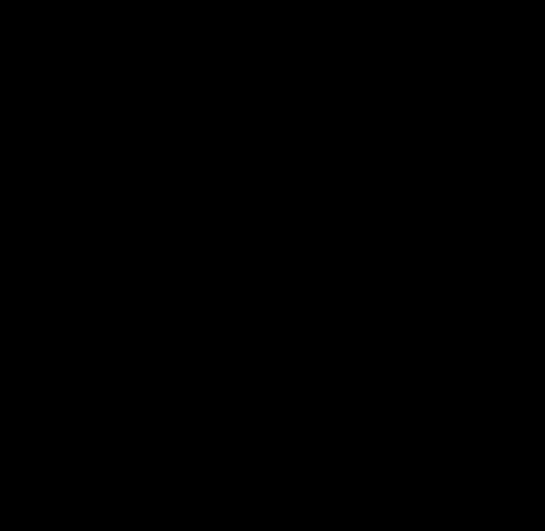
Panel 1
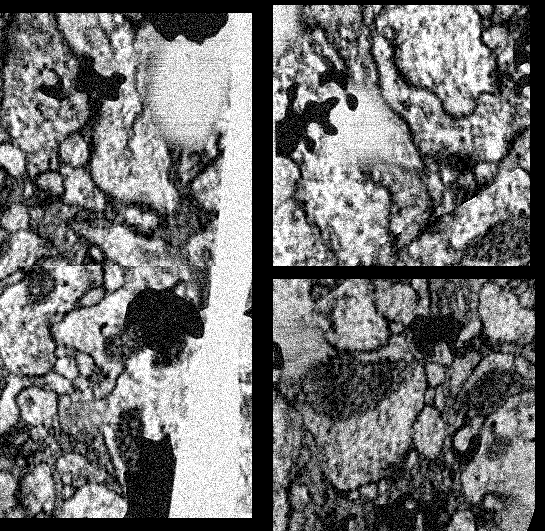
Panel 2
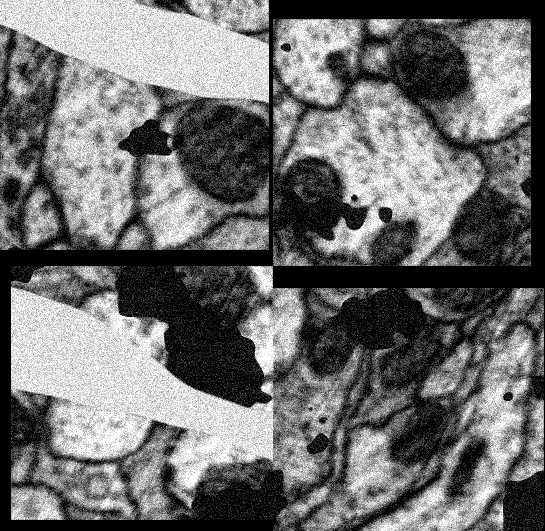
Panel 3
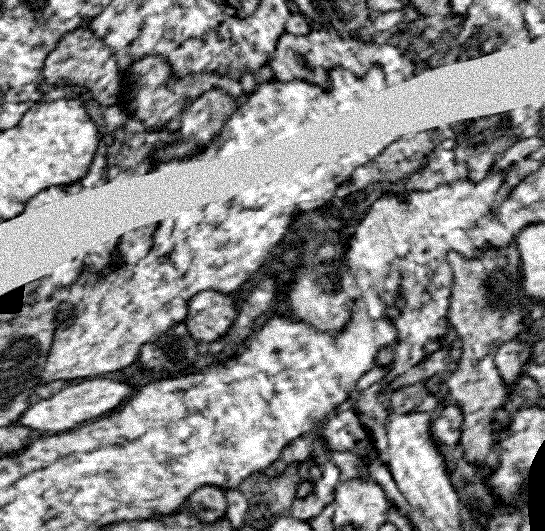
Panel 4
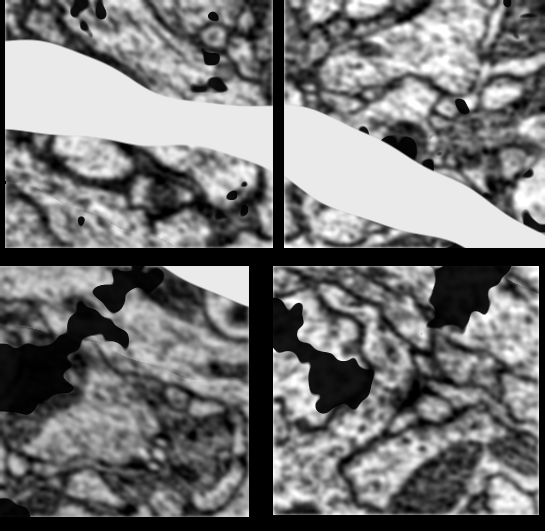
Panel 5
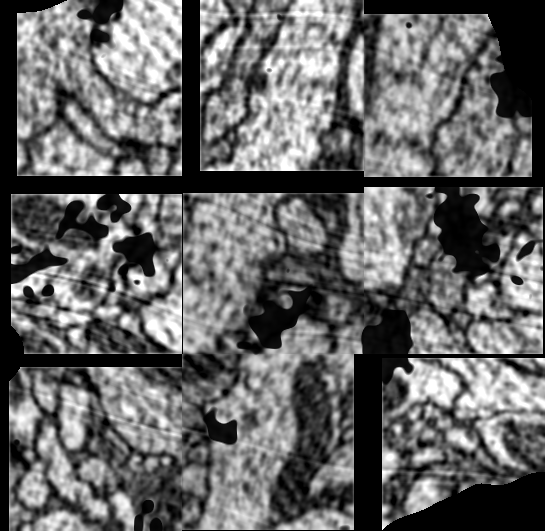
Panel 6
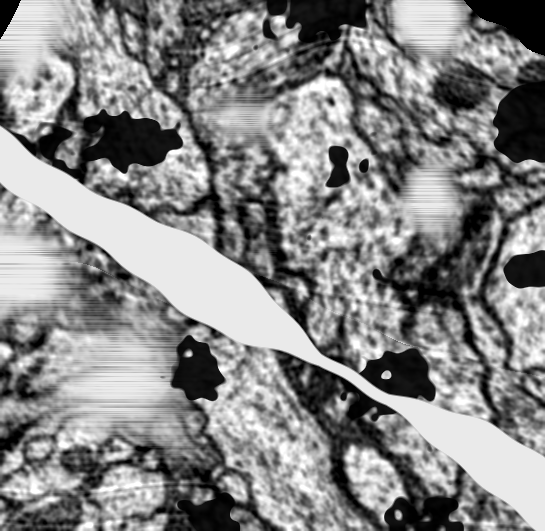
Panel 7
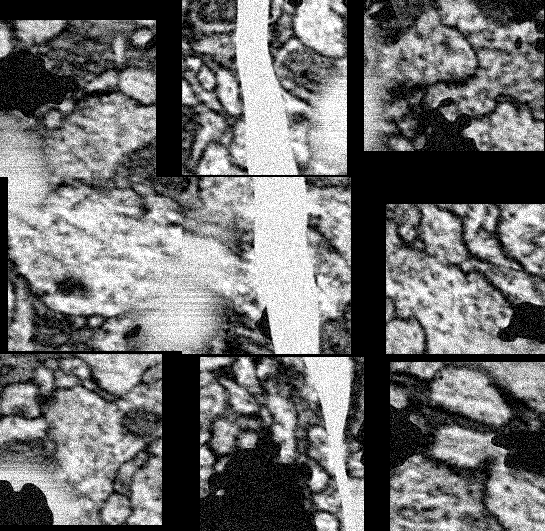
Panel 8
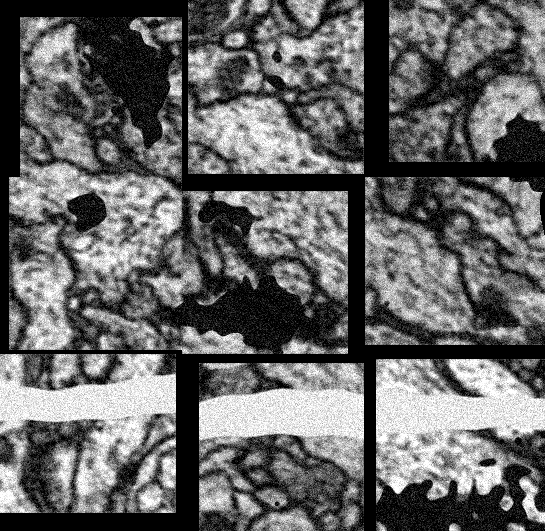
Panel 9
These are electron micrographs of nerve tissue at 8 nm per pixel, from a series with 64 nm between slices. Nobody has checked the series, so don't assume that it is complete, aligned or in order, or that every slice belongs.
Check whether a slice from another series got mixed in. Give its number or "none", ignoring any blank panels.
3

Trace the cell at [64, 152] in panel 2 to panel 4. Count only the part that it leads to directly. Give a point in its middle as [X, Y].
[208, 505]

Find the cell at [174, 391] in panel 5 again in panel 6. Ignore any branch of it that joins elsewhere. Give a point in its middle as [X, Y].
[200, 454]

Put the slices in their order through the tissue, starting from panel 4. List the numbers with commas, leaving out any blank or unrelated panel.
4, 9, 7, 6, 5, 2, 8

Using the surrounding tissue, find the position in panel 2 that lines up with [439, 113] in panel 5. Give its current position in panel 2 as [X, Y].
[77, 361]

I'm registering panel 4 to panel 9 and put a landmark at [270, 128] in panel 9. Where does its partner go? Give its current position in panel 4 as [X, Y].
[266, 127]

